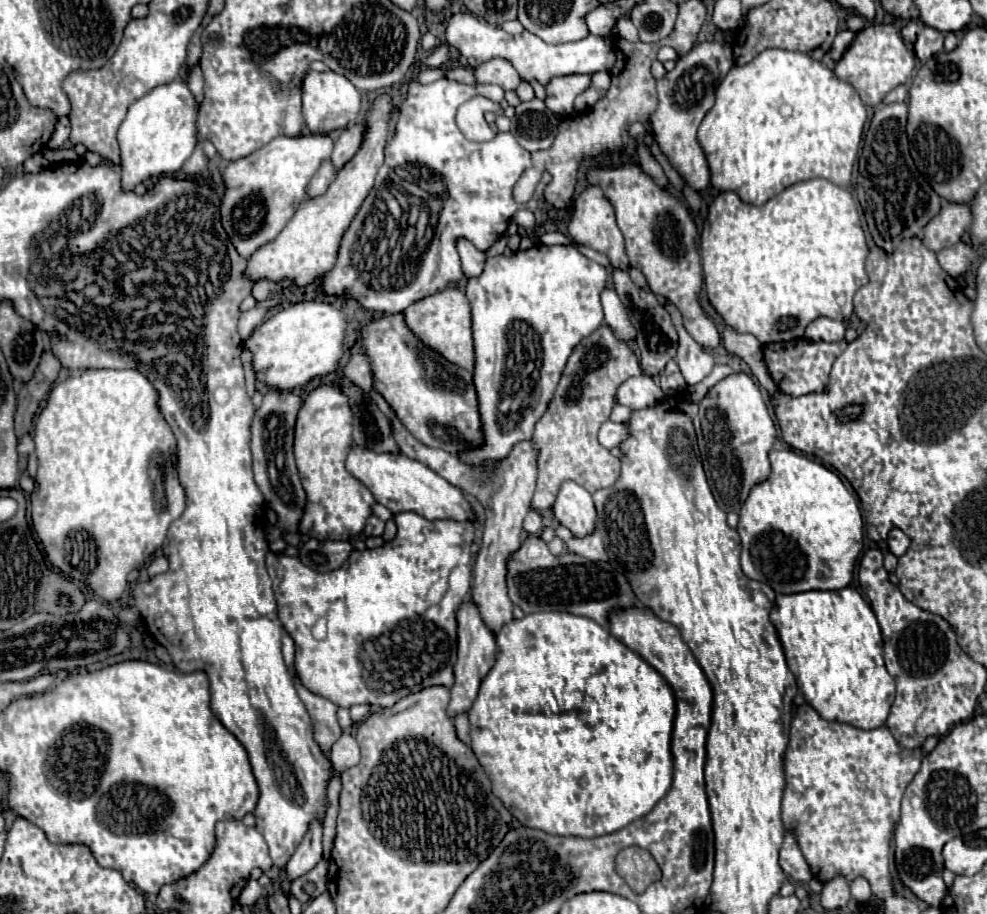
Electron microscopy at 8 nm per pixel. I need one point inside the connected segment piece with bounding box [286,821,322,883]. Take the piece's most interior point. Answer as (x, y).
(309, 852)

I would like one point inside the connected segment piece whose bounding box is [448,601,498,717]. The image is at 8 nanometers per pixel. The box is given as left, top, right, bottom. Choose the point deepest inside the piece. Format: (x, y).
(477, 648)

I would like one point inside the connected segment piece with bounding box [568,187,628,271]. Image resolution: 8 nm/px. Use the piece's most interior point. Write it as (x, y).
(592, 223)

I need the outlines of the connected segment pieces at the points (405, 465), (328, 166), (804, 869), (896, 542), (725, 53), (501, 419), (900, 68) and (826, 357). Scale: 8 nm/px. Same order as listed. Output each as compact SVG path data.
M354 445L346 457L346 469L362 483L374 499L390 509L394 515L402 511L414 511L424 519L456 519L466 521L474 519L474 509L462 495L462 491L450 485L446 479L438 477L432 469L426 469L420 461L410 461L402 453L374 453L372 449L362 449Z
M324 161L322 167L320 167L320 169L316 171L316 175L312 177L312 181L310 181L310 185L308 185L306 197L312 199L312 197L320 197L322 193L326 193L326 189L328 189L330 183L334 181L334 177L336 177L336 171L334 171L332 163L330 163L330 161Z
M786 831L786 835L784 835L784 843L780 849L780 867L788 877L795 881L806 884L812 879L810 867L800 851L794 831Z
M892 529L888 535L888 547L896 557L900 557L910 547L910 537L906 533L902 533L900 529Z
M704 41L698 43L688 55L680 57L676 67L666 73L658 81L658 109L650 117L652 131L656 133L656 141L660 149L670 159L672 167L696 189L704 191L710 183L710 169L706 155L698 143L696 131L704 115L714 105L714 91L720 79L732 69L732 47L730 43L718 43L718 41Z
M534 245L528 251L516 251L516 253L512 253L512 257L498 255L498 257L488 259L486 265L484 265L482 275L468 279L466 297L468 297L470 307L472 307L472 335L474 335L474 355L476 355L476 363L474 363L472 375L474 375L474 387L476 387L476 393L478 393L478 411L480 411L480 417L482 417L482 437L484 437L484 441L482 441L482 445L478 445L478 449L464 449L462 453L458 453L458 459L462 463L474 465L474 467L484 467L484 463L486 465L488 463L496 465L498 461L504 461L510 455L510 451L514 449L514 445L518 445L518 441L528 441L532 437L534 425L546 413L548 403L550 403L550 399L554 395L554 389L558 385L558 379L562 375L562 369L564 369L564 365L566 365L572 349L580 343L582 337L588 337L604 321L600 295L602 295L602 289L606 289L608 275L610 273L602 265L598 265L596 261L584 257L574 245L552 245L552 247Z
M868 25L856 33L856 39L850 43L844 57L836 63L836 77L850 83L864 105L880 105L884 95L898 85L904 85L912 79L916 59L914 51L902 41L900 31L894 25Z
M798 339L792 343L770 343L770 345L764 345L764 361L766 361L768 373L774 379L774 383L778 385L778 389L792 397L798 397L798 395L816 393L816 391L826 389L832 363L838 355L844 353L846 345L848 343L844 339L838 343L826 343L826 341L814 343L814 341L806 341L806 339Z

